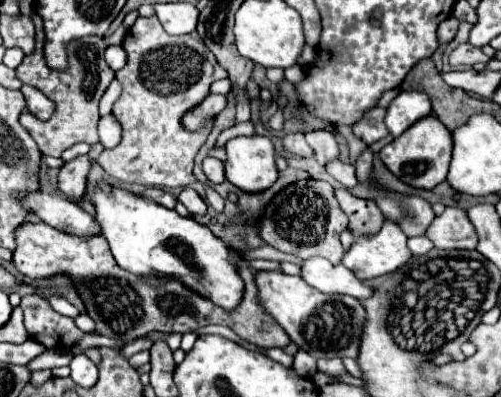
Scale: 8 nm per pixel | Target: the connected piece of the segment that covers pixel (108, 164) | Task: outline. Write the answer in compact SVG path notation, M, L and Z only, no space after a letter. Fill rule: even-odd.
M156 16L138 18L128 30L122 48L128 54L128 62L116 72L122 94L112 108L112 114L116 114L122 124L122 142L112 150L104 150L96 162L122 182L158 188L188 186L194 182L194 156L206 142L216 116L196 132L186 130L182 118L210 94L210 84L226 78L228 72L218 64L216 56L202 44L196 32L170 36L164 32L162 24L158 24Z

